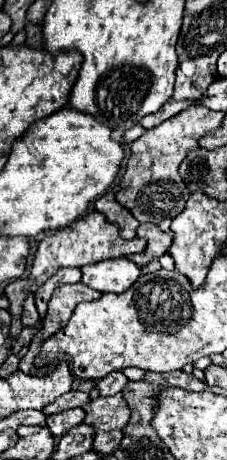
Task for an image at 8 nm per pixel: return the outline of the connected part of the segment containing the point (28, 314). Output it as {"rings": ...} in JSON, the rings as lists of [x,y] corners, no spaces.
{"rings":[[[33,293],[25,299],[25,305],[23,305],[23,317],[21,317],[21,321],[23,321],[23,325],[27,325],[27,327],[35,327],[37,323],[41,323],[41,317],[39,317],[39,313],[37,313],[37,309],[35,309]]]}

